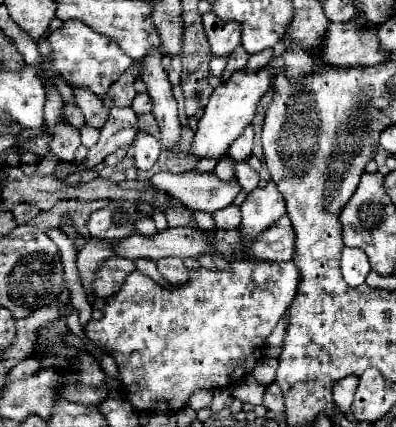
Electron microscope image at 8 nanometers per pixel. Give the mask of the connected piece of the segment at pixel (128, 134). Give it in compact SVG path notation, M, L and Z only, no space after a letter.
M112 108L108 122L100 130L100 140L96 142L94 148L88 150L86 160L82 160L84 168L92 168L112 152L116 152L122 146L130 146L136 138L136 126L138 126L138 116L134 114L132 108Z

